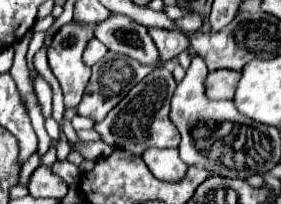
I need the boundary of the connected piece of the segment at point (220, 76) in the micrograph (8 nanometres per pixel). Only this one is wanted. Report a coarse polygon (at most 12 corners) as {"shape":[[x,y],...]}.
{"shape":[[209,71],[207,97],[233,99],[241,73]]}

